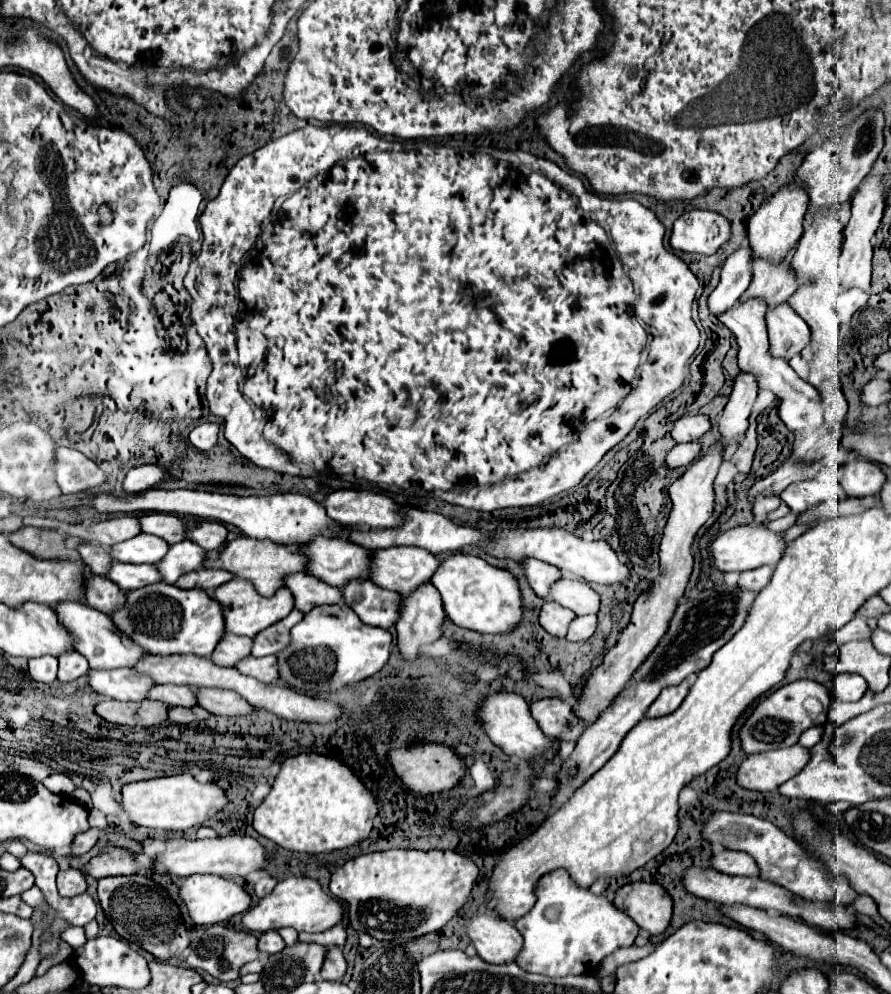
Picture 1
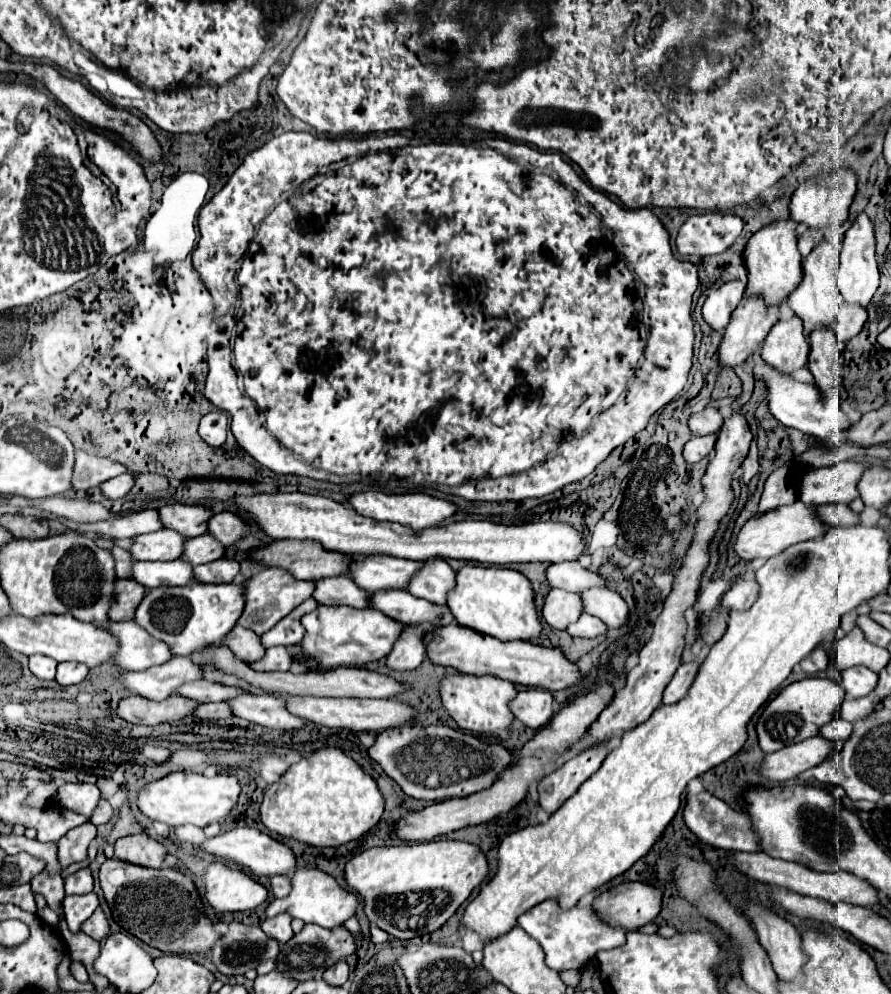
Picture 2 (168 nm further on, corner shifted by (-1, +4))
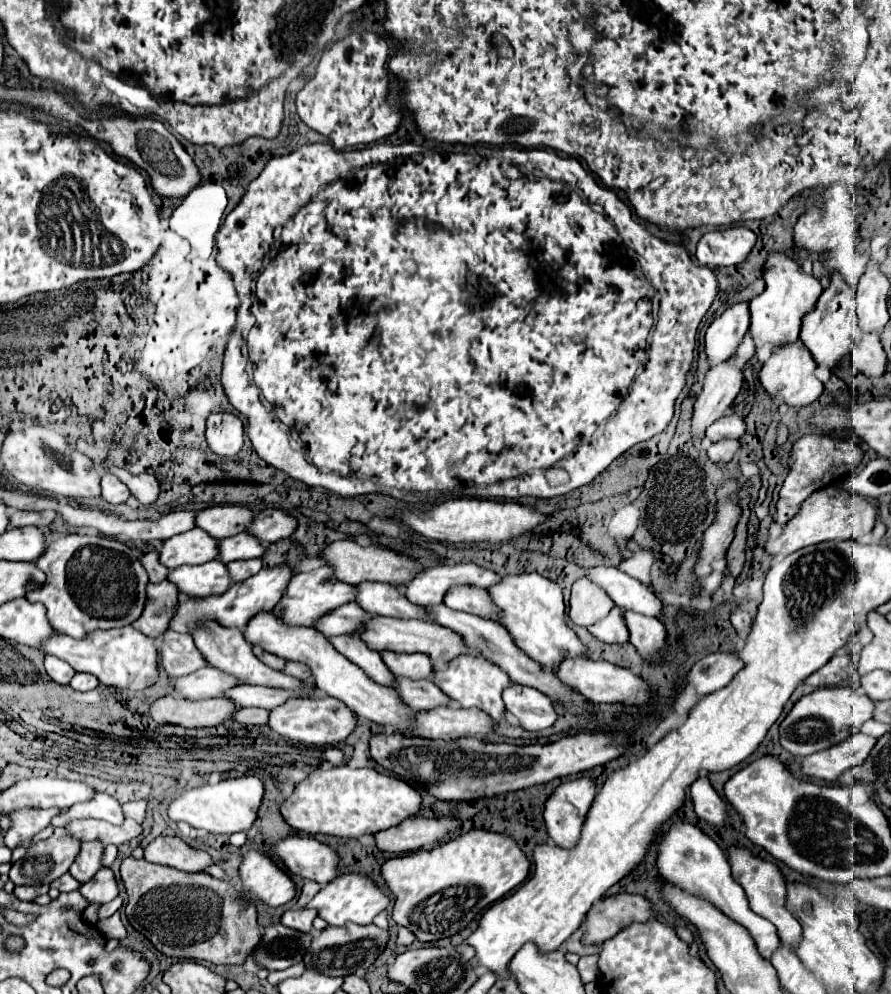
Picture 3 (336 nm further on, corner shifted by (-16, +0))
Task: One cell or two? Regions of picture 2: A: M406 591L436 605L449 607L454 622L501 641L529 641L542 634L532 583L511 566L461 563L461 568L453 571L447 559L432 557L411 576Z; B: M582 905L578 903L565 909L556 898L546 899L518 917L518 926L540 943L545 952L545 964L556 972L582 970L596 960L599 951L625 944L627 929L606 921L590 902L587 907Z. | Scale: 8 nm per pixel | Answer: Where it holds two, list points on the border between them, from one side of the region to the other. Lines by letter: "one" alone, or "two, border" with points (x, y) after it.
A: two, border (456, 571), (454, 584), (448, 591), (445, 599), (446, 605)
B: one

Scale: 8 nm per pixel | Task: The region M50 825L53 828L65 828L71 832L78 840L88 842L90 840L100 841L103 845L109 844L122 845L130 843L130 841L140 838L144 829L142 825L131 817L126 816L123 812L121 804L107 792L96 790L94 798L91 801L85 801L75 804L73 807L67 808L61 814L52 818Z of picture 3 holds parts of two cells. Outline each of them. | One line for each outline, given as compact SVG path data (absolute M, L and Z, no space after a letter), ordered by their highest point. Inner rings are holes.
M96 790L91 801L85 801L67 808L61 814L52 818L50 825L53 828L66 828L73 820L88 818L107 821L114 825L120 825L124 821L126 813L123 812L121 804L107 792Z
M125 816L124 821L120 825L107 823L104 820L93 818L83 820L73 820L65 828L71 832L78 840L88 842L90 840L100 841L103 845L109 844L122 845L130 843L130 841L140 838L144 829L142 825L131 817Z

